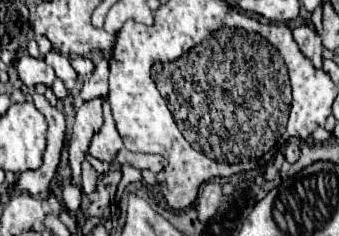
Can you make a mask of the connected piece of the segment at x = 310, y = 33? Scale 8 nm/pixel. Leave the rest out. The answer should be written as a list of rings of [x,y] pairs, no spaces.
[[[301,24],[301,26],[297,26],[293,30],[293,38],[299,44],[301,52],[313,62],[313,66],[321,68],[321,62],[323,62],[323,56],[321,56],[323,42],[321,42],[319,34],[313,28],[309,28],[307,24]]]

